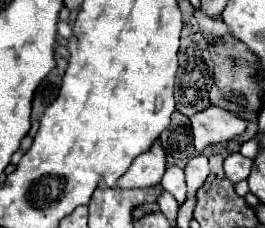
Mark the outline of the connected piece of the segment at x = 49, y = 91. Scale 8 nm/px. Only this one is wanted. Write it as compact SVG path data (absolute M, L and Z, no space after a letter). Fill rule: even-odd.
M59 58L57 68L47 76L47 80L43 80L39 84L39 88L35 92L35 100L33 100L33 114L31 114L31 130L29 130L29 136L33 136L37 132L39 118L43 116L45 108L55 100L57 90L59 90L61 80L63 80L63 74L65 74L65 68L67 68L67 60L65 58Z

